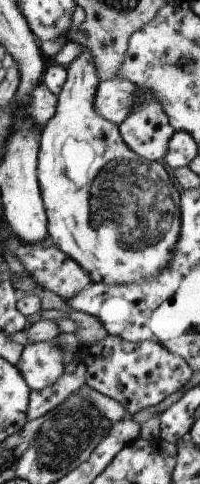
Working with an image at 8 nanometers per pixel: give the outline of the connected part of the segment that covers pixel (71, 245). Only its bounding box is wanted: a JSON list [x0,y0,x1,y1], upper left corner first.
[37,49,181,285]

